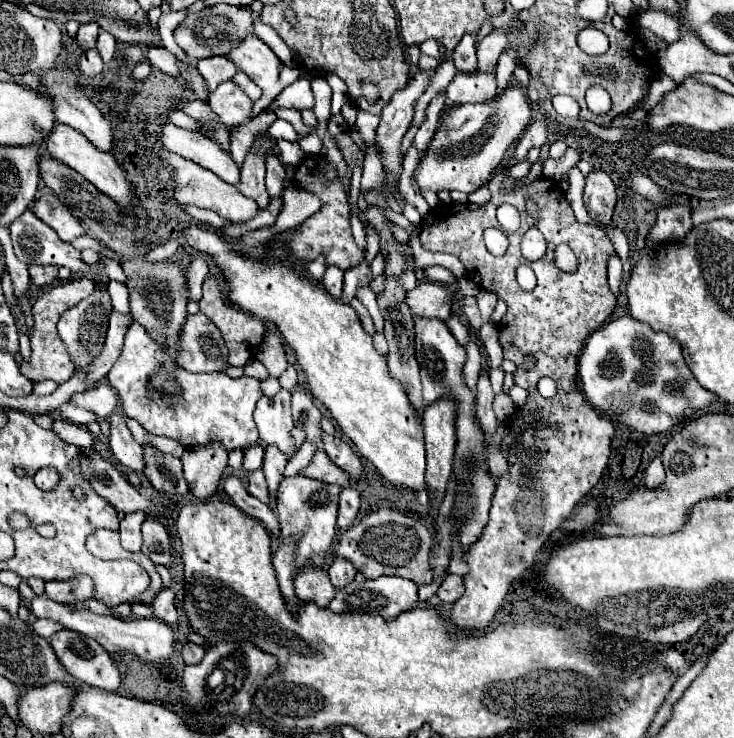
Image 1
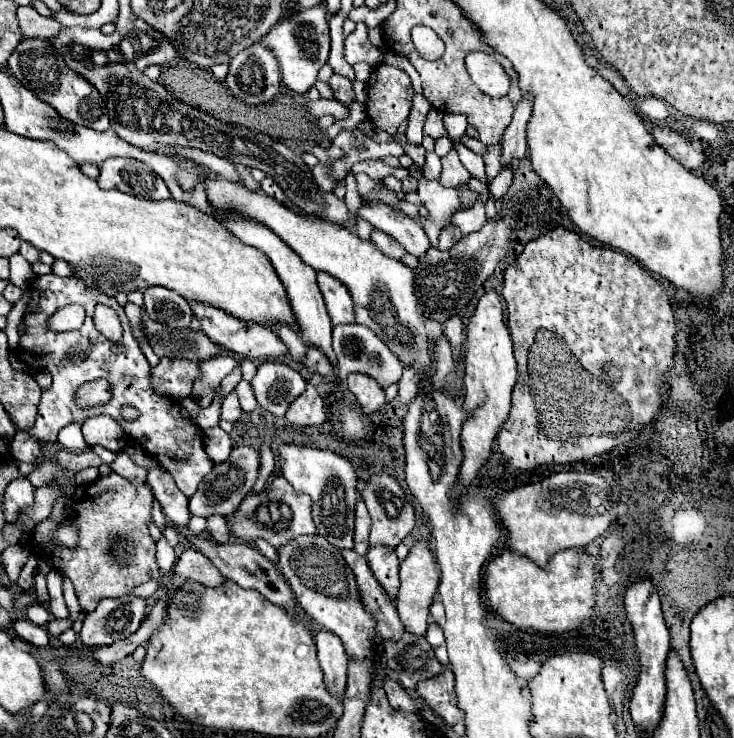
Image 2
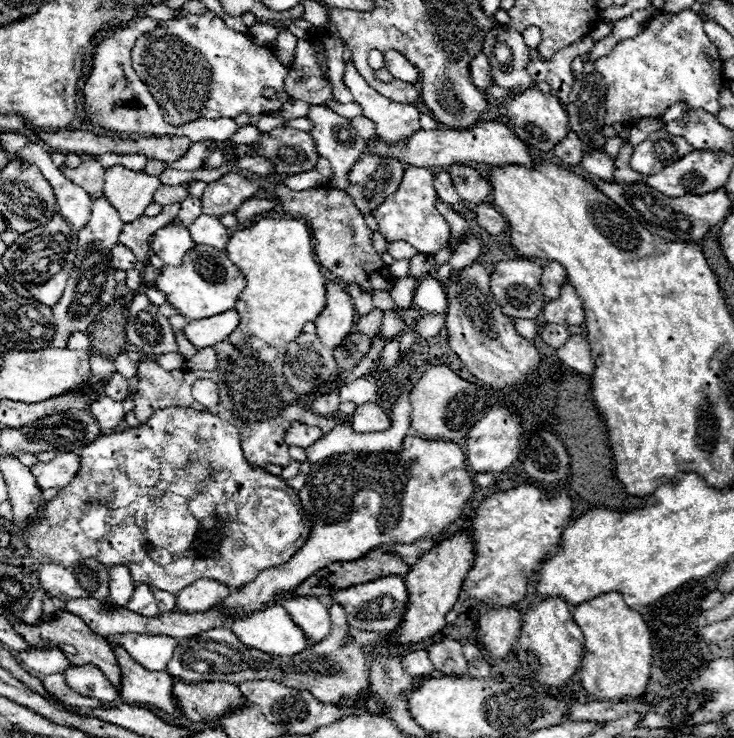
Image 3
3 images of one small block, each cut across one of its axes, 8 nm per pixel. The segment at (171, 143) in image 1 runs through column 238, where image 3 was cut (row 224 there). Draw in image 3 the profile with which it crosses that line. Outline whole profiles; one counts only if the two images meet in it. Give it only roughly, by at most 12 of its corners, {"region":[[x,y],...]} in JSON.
{"region":[[180,222],[154,232],[150,250],[180,266],[194,248]]}

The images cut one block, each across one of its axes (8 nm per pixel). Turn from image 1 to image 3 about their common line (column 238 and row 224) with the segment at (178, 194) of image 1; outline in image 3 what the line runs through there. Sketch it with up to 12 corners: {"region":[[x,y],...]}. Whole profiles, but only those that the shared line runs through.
{"region":[[200,216],[188,228],[196,244],[226,250],[230,230]]}

